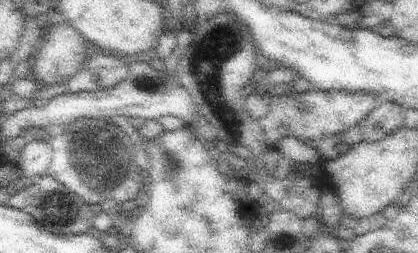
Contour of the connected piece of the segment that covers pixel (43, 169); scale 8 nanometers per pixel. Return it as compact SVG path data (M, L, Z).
M31 141L23 147L21 157L17 161L17 169L23 179L41 179L49 173L53 149L49 141Z

